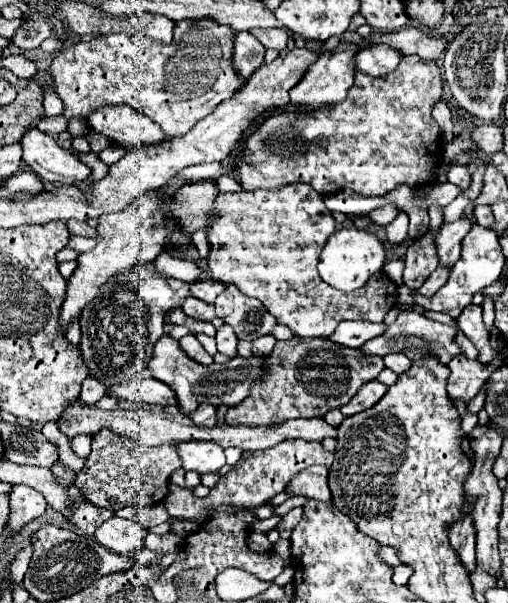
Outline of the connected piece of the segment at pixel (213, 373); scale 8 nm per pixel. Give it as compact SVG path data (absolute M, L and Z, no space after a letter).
M164 334L156 342L154 356L148 362L148 368L150 368L154 378L162 380L164 384L168 384L176 392L176 398L178 398L180 408L182 408L182 414L188 414L188 412L196 410L198 404L202 404L202 402L212 402L214 406L234 408L244 398L248 398L250 388L258 380L262 380L266 376L266 372L268 372L266 356L258 356L258 354L252 354L248 358L236 356L236 358L230 358L226 364L212 364L212 366L198 364L180 348L178 340L174 340L168 334Z

